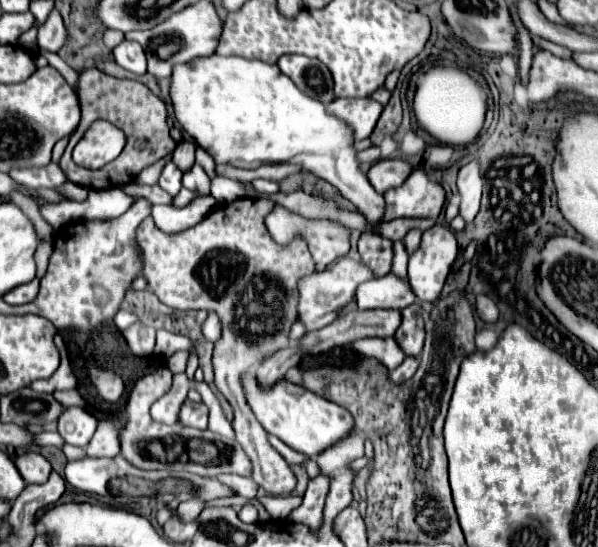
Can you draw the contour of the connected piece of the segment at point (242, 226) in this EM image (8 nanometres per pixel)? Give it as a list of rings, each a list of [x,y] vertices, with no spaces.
[[[242,198],[232,204],[218,206],[212,214],[208,214],[194,228],[186,228],[173,235],[162,232],[150,216],[137,228],[136,238],[144,252],[142,276],[146,278],[148,288],[158,296],[162,304],[176,308],[176,310],[214,310],[220,316],[224,334],[218,342],[214,342],[214,358],[212,358],[214,384],[234,410],[234,420],[232,420],[234,436],[252,462],[254,482],[258,482],[268,494],[282,496],[294,490],[296,476],[292,468],[286,464],[286,460],[268,444],[266,430],[262,428],[262,424],[256,420],[256,416],[248,408],[240,378],[244,372],[254,370],[266,356],[288,346],[290,326],[298,318],[296,282],[298,278],[314,272],[314,262],[302,238],[294,238],[294,244],[290,246],[274,242],[274,238],[268,234],[268,228],[264,226],[264,218],[266,214],[272,212],[272,206],[276,206],[276,202],[268,198]]]

